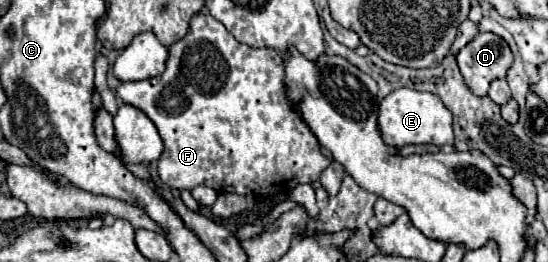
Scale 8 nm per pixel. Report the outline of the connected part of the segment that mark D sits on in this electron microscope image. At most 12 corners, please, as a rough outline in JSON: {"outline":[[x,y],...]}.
{"outline":[[478,33],[458,55],[468,89],[484,97],[504,79],[512,51]]}

